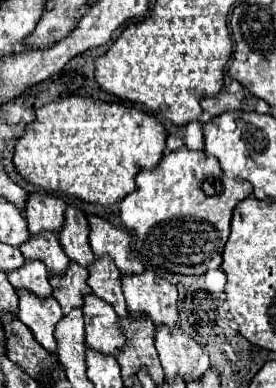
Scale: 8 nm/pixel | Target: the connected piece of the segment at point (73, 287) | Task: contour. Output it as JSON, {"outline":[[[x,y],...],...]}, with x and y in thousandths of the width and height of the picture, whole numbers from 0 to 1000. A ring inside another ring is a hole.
{"outline":[[[272,673],[250,678],[250,693],[228,709],[178,714],[192,740],[192,765],[214,776],[236,812],[264,791],[301,791],[301,765],[330,755],[315,735],[315,714],[322,714],[322,698]]]}

